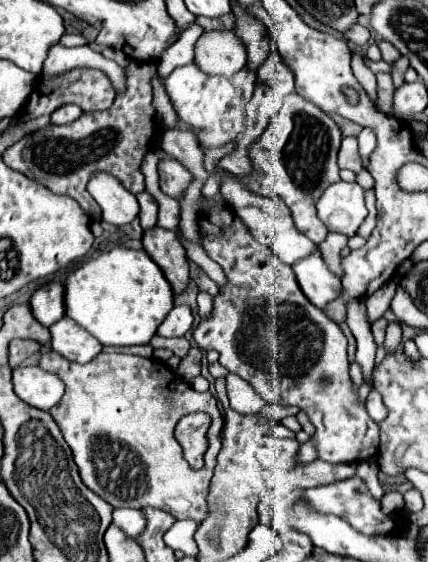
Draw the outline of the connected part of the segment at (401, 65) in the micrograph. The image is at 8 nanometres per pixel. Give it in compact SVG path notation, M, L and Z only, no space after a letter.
M402 56L397 62L394 63L391 77L393 83L395 83L395 87L401 87L401 85L405 83L404 74L408 67L409 60L405 56Z

